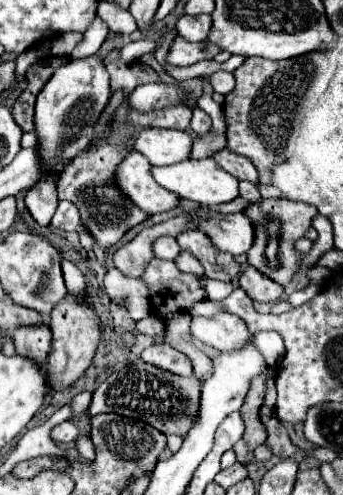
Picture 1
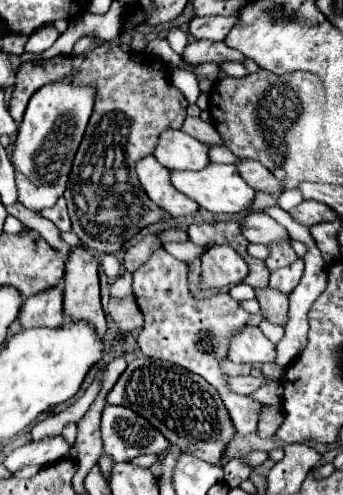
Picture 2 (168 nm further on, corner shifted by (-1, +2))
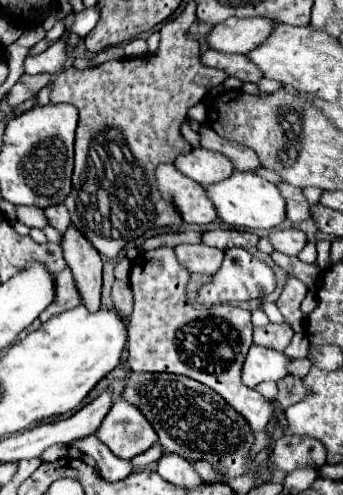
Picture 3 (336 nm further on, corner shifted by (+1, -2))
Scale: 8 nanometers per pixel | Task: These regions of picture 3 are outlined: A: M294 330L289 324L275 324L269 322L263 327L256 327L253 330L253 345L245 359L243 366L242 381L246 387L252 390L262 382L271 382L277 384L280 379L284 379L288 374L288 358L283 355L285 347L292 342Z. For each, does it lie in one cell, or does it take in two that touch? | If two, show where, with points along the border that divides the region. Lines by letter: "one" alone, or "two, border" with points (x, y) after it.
A: two, border (253, 345), (258, 344), (262, 347), (269, 347), (282, 352)

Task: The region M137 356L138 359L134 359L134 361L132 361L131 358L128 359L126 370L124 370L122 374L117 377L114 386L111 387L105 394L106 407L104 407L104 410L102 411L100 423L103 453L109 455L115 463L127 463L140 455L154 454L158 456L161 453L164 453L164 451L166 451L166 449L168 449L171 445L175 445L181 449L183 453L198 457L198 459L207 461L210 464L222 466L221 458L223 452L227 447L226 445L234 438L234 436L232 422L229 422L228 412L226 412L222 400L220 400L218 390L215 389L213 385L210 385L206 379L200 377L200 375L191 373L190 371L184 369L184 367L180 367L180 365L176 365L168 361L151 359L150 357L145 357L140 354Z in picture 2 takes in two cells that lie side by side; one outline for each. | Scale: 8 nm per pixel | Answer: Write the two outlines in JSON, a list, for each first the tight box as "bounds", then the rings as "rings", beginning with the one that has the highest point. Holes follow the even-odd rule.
[{"bounds":[105,354,234,466],"rings":[[[140,354],[137,356],[138,359],[134,361],[128,359],[126,370],[105,394],[106,404],[134,411],[183,453],[222,466],[223,452],[234,436],[232,422],[229,422],[228,412],[220,400],[218,390],[200,375],[191,373],[180,365]]]},{"bounds":[100,404,171,463],"rings":[[[106,404],[101,415],[100,429],[103,453],[109,455],[115,463],[127,463],[140,455],[158,456],[171,446],[170,441],[149,421],[122,406]]]}]

